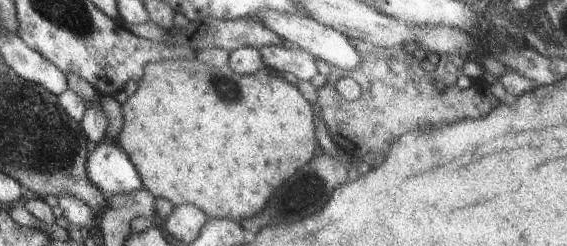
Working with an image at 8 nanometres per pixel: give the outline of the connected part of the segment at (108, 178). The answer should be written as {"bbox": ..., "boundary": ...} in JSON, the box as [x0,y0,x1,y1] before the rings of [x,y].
{"bbox":[90,144,146,196],"boundary":[[[100,144],[90,154],[90,180],[98,184],[106,194],[126,196],[134,192],[142,192],[146,184],[142,182],[142,174],[138,166],[130,160],[130,156],[114,144]]]}

